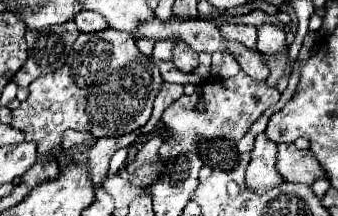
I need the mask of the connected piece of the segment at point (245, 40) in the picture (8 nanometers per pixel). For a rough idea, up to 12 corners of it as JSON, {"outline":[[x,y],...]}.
{"outline":[[221,25],[221,35],[255,49],[253,25]]}

